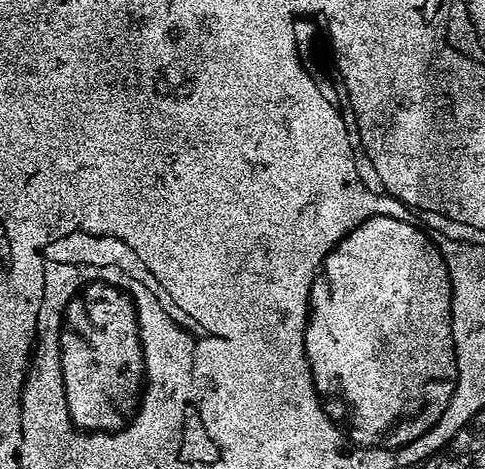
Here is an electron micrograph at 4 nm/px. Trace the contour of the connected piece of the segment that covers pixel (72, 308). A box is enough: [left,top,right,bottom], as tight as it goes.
[59,282,145,432]

